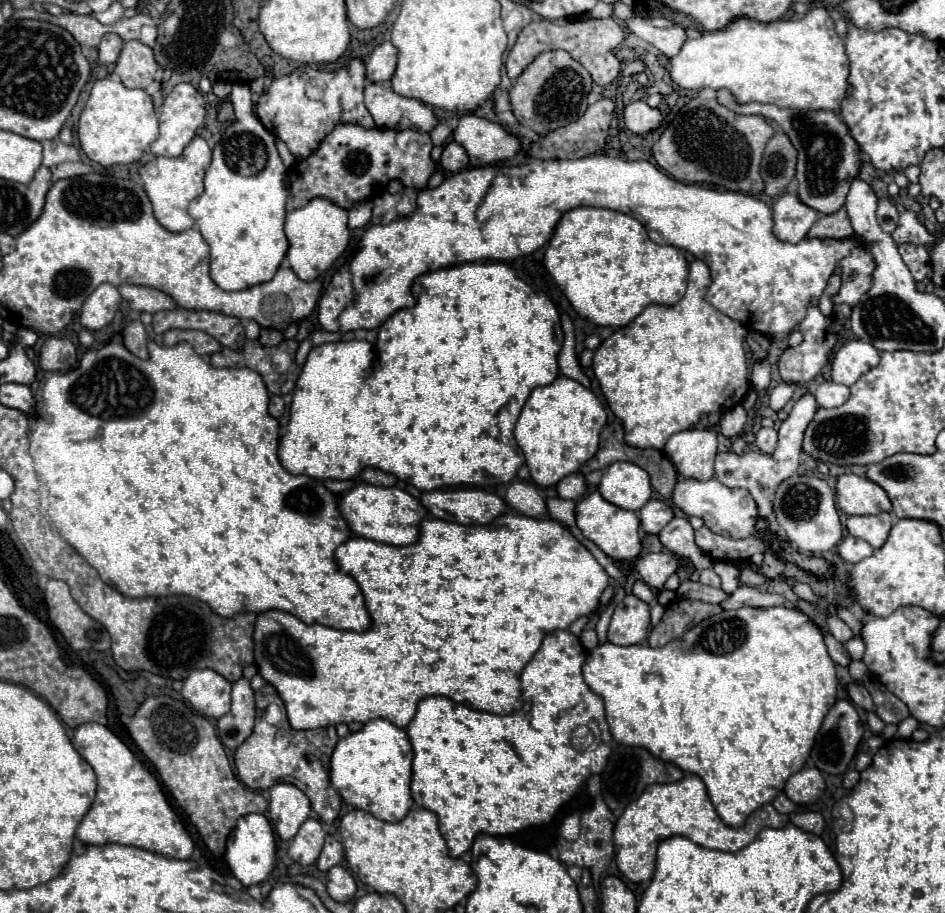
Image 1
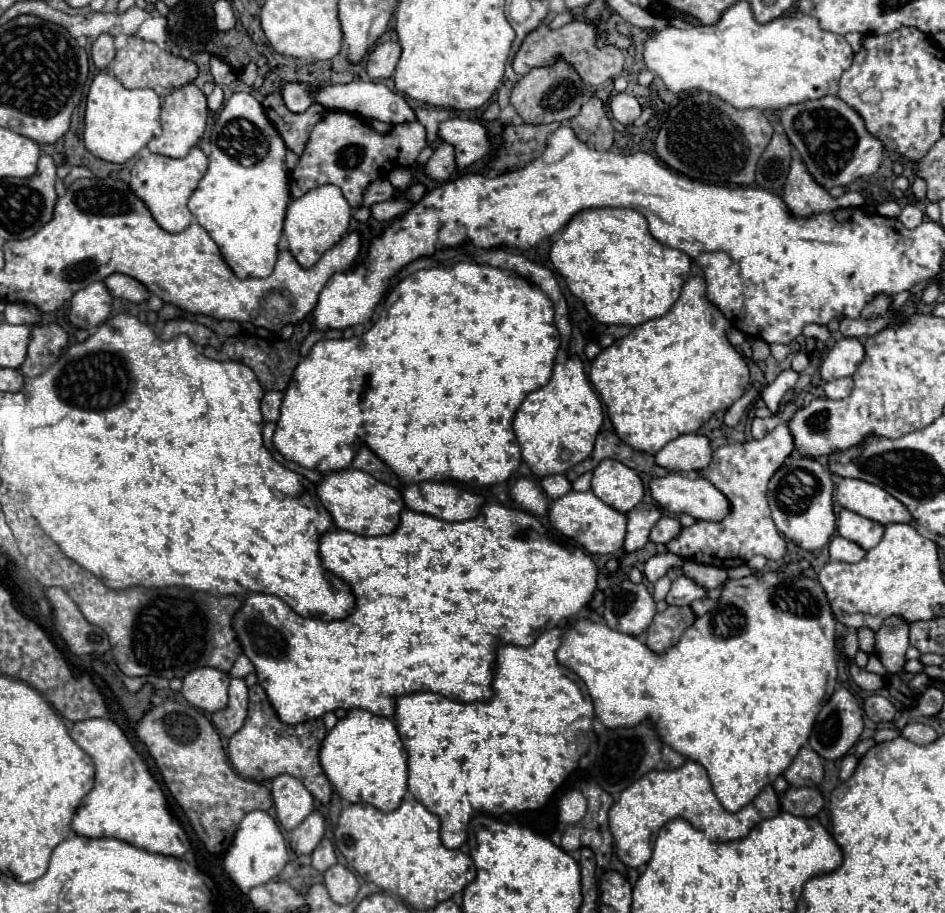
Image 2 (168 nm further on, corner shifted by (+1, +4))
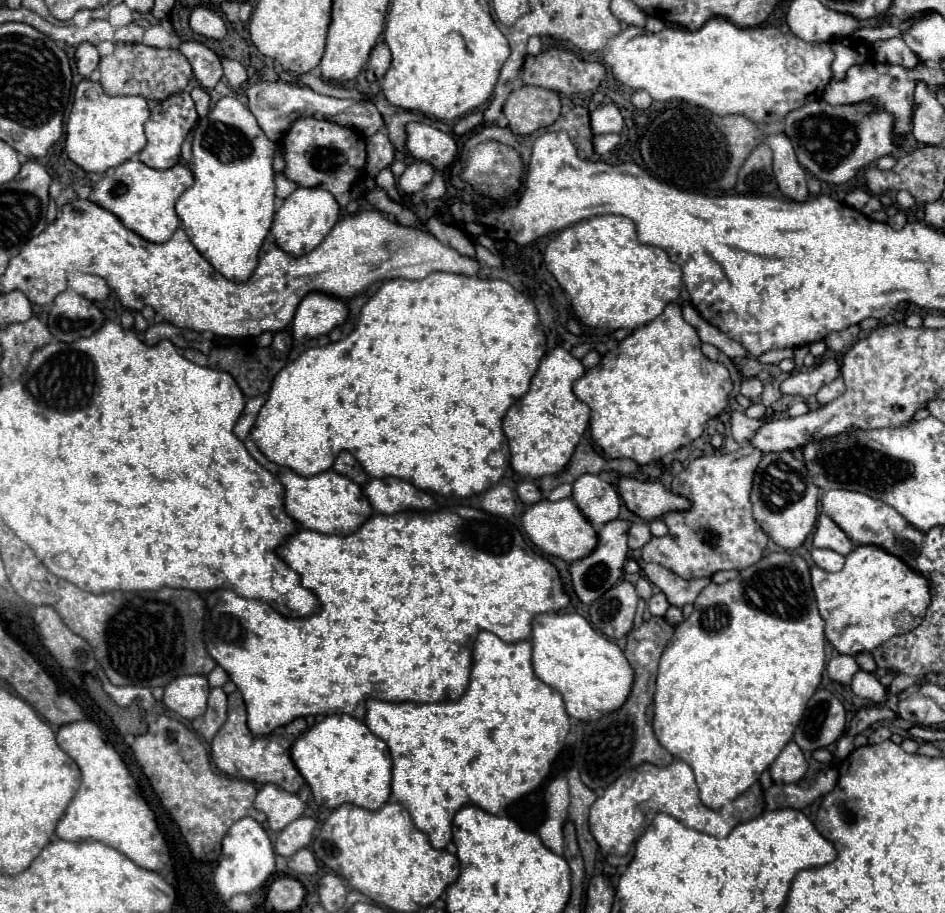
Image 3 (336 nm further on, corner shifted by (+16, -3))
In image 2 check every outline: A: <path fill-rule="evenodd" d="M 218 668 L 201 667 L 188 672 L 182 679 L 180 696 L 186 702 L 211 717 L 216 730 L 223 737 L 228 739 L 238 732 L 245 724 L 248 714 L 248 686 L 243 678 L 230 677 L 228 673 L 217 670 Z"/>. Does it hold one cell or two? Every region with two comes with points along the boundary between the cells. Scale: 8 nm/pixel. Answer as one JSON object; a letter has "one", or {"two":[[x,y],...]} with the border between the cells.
{"A":{"two":[[230,677],[227,703],[224,708],[215,711],[211,716]]}}

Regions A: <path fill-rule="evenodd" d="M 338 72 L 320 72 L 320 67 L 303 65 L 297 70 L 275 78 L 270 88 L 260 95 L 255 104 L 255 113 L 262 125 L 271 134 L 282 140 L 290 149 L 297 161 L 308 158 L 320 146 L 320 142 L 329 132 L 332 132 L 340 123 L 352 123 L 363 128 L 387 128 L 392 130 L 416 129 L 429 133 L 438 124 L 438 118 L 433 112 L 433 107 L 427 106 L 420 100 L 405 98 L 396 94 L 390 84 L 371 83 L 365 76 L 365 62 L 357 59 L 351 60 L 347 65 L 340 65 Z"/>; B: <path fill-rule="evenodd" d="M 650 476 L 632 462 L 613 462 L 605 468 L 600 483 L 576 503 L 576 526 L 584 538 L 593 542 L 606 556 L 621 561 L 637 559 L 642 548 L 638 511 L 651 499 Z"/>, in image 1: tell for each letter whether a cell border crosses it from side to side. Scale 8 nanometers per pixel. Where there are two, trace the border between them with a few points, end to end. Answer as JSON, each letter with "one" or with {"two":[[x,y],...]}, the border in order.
{"A":{"two":[[368,82],[363,88],[363,104],[377,127]]},"B":{"two":[[596,488],[610,503],[636,513]]}}

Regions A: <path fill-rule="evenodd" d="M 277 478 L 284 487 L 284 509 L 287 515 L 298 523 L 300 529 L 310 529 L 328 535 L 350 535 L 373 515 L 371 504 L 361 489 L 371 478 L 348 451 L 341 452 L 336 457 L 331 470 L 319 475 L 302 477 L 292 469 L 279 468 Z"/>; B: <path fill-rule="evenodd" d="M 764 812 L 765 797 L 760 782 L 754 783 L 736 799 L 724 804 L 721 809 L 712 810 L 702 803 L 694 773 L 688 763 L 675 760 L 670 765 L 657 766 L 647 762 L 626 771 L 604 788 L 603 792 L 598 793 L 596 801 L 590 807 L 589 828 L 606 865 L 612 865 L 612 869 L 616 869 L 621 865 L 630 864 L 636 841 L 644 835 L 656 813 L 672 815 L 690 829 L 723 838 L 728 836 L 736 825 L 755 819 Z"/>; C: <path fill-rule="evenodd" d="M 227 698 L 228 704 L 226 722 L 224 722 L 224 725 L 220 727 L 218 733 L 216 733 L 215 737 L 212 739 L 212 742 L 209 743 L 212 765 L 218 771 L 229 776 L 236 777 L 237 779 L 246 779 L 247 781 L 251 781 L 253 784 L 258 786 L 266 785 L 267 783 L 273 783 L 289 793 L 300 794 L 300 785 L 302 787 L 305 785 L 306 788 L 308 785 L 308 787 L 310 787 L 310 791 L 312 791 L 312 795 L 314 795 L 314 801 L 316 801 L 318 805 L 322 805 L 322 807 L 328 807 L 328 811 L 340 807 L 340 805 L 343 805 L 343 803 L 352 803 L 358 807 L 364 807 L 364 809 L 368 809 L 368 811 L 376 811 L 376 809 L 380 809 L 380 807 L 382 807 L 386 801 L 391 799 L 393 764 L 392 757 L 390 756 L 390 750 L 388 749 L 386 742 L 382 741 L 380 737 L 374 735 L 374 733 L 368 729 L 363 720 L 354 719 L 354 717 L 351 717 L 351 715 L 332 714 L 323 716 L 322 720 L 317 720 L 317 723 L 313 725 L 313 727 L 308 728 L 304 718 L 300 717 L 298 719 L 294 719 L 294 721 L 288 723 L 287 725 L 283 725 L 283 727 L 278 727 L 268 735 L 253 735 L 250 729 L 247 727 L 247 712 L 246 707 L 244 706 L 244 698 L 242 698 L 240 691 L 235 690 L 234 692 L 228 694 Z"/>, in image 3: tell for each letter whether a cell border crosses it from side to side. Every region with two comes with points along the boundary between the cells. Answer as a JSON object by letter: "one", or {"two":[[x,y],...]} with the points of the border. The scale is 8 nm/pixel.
{"A":{"two":[[331,470],[333,469],[351,478],[360,486]]},"B":"one","C":{"two":[[309,728],[291,744],[289,750],[290,758],[304,784]]}}

